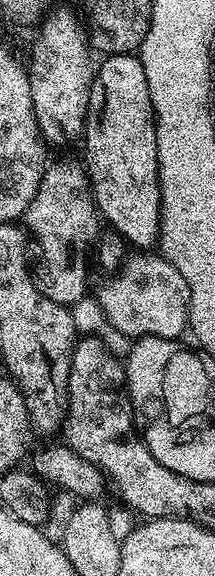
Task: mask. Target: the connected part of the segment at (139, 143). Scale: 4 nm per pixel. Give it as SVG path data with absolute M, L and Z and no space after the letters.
M109 54L102 59L103 63L98 63L95 71L95 79L91 81L91 109L87 112L87 124L85 127L85 143L87 142L87 162L85 161L85 169L87 172L87 179L91 181L91 195L95 198L95 206L98 208L102 221L106 223L112 231L115 231L132 247L135 246L151 246L160 241L161 231L161 211L163 209L163 200L161 194L161 187L159 187L159 157L157 156L157 136L155 135L155 109L153 108L153 100L149 96L149 80L145 80L145 68L141 64L141 60L135 54Z

